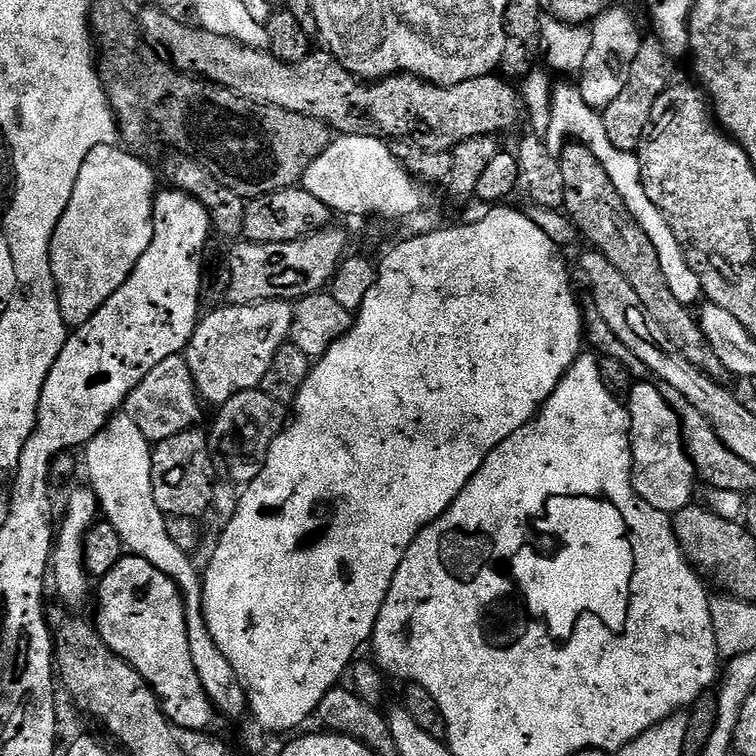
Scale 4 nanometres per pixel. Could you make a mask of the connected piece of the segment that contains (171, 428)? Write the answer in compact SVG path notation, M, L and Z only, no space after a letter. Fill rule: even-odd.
M178 355L166 358L166 362L158 362L158 366L154 366L138 386L134 386L123 411L134 418L144 437L157 445L166 438L174 438L174 434L195 429L199 425L196 423L200 420L200 404L202 397L196 390L196 379L192 377L188 361L183 355Z

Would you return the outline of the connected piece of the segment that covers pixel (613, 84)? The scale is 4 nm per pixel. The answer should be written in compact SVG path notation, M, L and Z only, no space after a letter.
M619 6L607 8L598 19L592 21L590 29L593 41L584 68L578 75L578 87L582 98L591 108L603 110L614 102L614 98L618 98L618 94L622 94L624 78L634 54L640 49L642 33L635 18Z

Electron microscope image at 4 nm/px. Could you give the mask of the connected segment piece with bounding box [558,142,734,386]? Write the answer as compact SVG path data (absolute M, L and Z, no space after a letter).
M579 142L567 143L561 149L558 159L562 170L564 190L564 210L569 219L576 225L579 235L592 242L591 244L619 271L626 275L626 280L633 287L640 299L646 314L654 318L654 323L666 333L666 338L678 346L678 350L688 361L698 369L705 372L711 380L728 386L733 383L734 377L726 366L714 354L710 342L705 338L704 331L700 329L697 317L692 316L689 309L674 298L670 288L666 286L665 275L662 274L661 263L658 262L657 251L646 238L645 232L632 216L625 210L625 203L616 191L614 184L602 164L594 158L588 147Z

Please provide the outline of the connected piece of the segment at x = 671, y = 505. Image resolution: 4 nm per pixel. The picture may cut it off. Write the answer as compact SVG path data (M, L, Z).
M648 382L633 383L632 393L626 401L632 431L632 485L641 499L654 506L654 510L673 514L693 503L692 491L698 488L698 477L684 449L684 439L680 433L680 417L666 402L666 398L662 398L655 383L652 383L653 385L644 383Z

